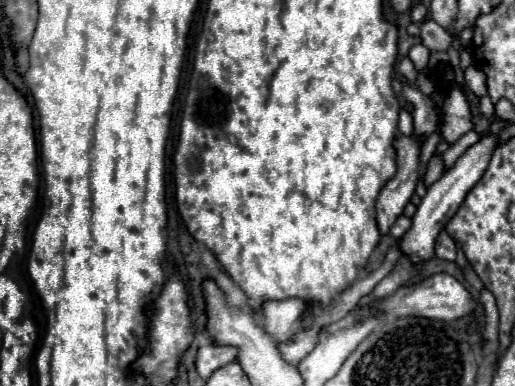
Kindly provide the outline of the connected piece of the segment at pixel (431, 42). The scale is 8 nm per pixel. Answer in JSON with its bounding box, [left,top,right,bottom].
[420,18,452,52]

